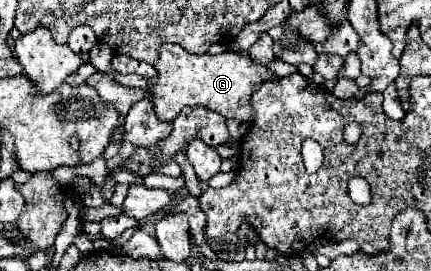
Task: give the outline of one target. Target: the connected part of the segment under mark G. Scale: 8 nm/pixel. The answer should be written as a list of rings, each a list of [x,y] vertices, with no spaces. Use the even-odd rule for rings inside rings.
[[[164,43],[158,51],[160,55],[154,63],[158,75],[148,81],[148,87],[154,111],[162,121],[174,121],[186,105],[202,105],[224,115],[226,119],[250,121],[252,89],[264,81],[278,81],[274,73],[270,73],[264,65],[256,65],[248,55],[230,51],[224,51],[220,55],[194,55],[174,43]]]

